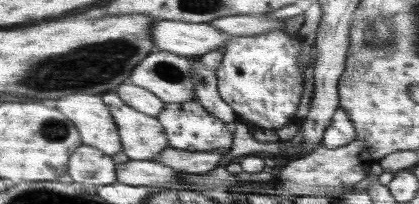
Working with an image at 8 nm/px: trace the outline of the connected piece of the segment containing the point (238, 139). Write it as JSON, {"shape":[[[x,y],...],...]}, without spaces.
{"shape":[[[236,121],[236,130],[233,132],[233,146],[230,152],[224,156],[219,165],[226,167],[229,162],[232,162],[234,159],[253,154],[253,152],[267,152],[275,155],[280,152],[281,146],[294,146],[301,141],[303,141],[301,130],[299,130],[291,140],[287,141],[278,140],[276,138],[272,141],[276,143],[253,140],[253,134],[251,134],[249,128],[242,121]]]}

